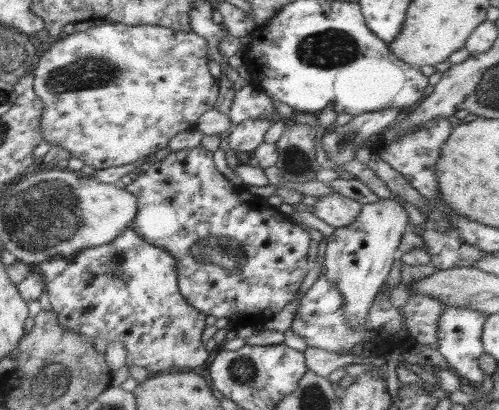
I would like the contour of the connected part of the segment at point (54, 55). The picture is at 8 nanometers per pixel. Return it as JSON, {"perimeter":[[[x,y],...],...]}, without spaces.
{"perimeter":[[[105,22],[101,25],[93,25],[85,31],[77,31],[70,35],[64,34],[59,39],[53,39],[48,34],[46,41],[50,44],[49,49],[44,50],[42,40],[38,39],[37,33],[29,36],[29,39],[35,46],[35,55],[37,56],[36,66],[33,68],[34,81],[33,86],[35,95],[41,98],[45,103],[45,112],[41,115],[40,132],[43,135],[43,141],[53,146],[61,146],[65,150],[69,150],[71,157],[75,157],[85,163],[85,165],[93,166],[97,169],[106,169],[110,167],[119,167],[131,164],[139,159],[154,155],[158,150],[168,147],[169,141],[179,132],[189,131],[195,128],[201,115],[207,110],[215,109],[218,99],[219,85],[218,79],[209,73],[208,54],[177,54],[177,44],[181,46],[185,38],[201,38],[194,32],[176,31],[172,28],[162,27],[159,25],[142,24],[137,26],[129,26],[128,24]]]}

